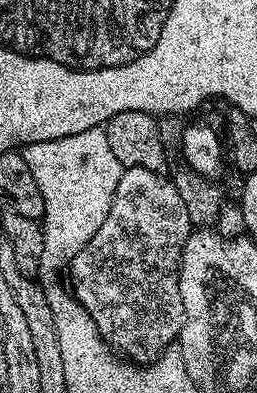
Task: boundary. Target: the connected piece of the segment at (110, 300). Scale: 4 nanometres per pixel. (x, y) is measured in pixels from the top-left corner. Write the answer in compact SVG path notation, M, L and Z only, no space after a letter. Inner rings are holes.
M129 167L124 170L121 181L117 181L109 217L101 221L101 229L71 258L70 294L93 317L104 339L132 364L154 363L179 338L183 327L179 262L183 260L183 250L192 230L193 213L185 209L185 201L181 201L181 193L177 193L170 178L158 171Z

